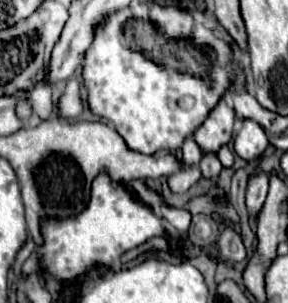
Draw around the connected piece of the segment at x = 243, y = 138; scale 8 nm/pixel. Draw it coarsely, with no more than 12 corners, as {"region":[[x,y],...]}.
{"region":[[241,121],[235,135],[235,153],[255,161],[269,147],[261,125]]}

